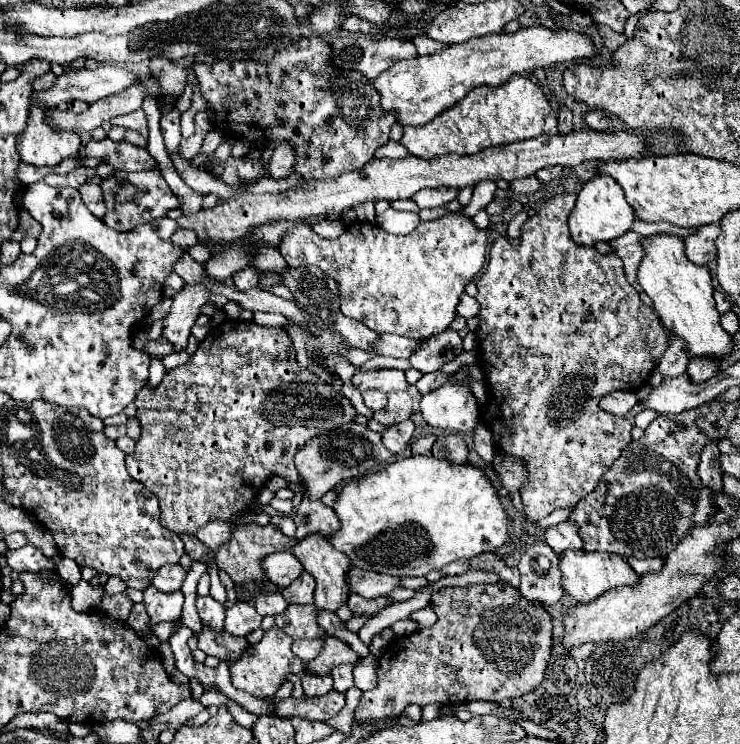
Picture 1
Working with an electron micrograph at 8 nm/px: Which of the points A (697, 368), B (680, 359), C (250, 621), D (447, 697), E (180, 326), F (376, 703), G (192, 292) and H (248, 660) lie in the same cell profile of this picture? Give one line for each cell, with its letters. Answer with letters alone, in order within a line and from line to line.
A
B
C
D F
E G
H

